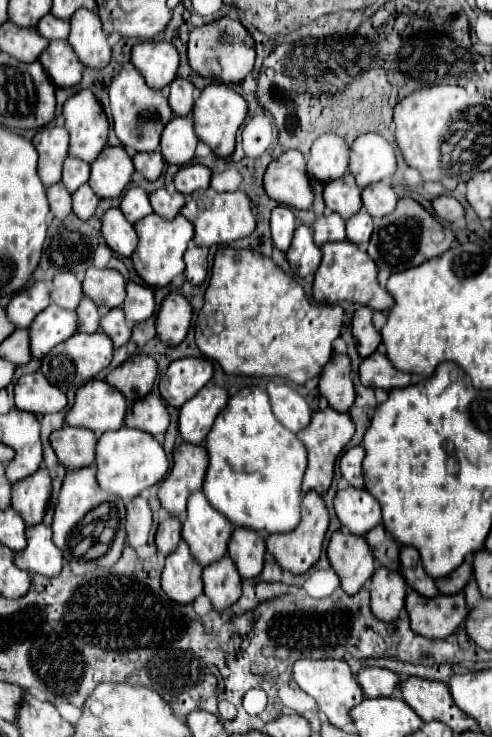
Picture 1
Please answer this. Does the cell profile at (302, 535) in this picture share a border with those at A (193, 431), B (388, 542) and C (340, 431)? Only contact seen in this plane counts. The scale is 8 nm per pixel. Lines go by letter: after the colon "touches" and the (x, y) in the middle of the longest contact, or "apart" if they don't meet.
A: apart
B: apart
C: touches (315, 491)

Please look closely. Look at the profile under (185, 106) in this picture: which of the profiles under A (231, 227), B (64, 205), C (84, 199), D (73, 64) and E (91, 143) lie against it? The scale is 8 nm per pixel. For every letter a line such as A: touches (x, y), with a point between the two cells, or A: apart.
A: apart
B: apart
C: apart
D: apart
E: apart

